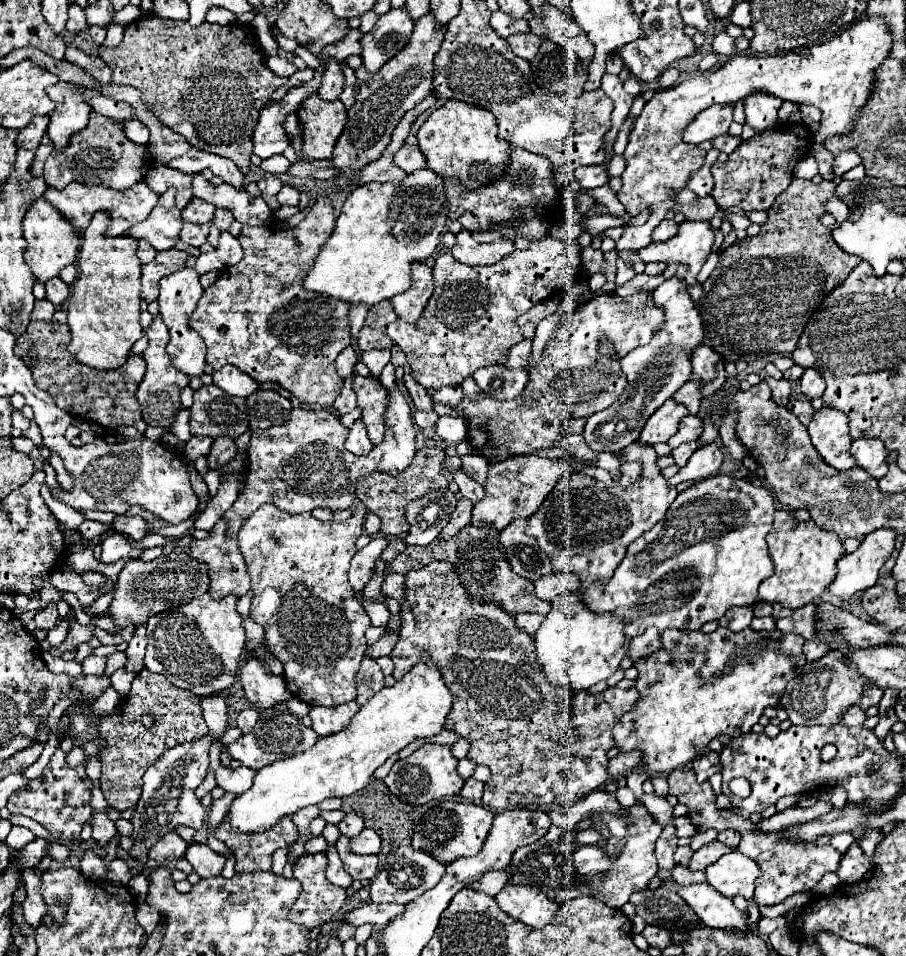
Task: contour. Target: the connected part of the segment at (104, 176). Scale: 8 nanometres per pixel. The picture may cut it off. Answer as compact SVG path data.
M97 112L89 114L89 124L85 130L77 132L69 140L69 148L63 154L51 154L45 162L45 182L57 190L65 188L69 182L79 184L103 184L113 190L129 190L137 180L143 180L153 164L151 152L143 144L135 144L125 136L119 122Z

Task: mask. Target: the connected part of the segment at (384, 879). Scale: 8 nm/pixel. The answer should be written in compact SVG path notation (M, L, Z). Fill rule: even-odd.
M399 846L395 850L391 850L377 876L371 880L371 886L369 886L369 896L371 896L371 902L395 902L395 904L409 904L413 902L417 896L421 896L423 892L427 892L429 888L433 888L441 876L445 874L449 864L441 864L441 860L435 860L429 852L425 850L413 850L411 846Z

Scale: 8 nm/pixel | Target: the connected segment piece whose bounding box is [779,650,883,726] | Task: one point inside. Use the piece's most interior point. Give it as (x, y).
(821, 694)

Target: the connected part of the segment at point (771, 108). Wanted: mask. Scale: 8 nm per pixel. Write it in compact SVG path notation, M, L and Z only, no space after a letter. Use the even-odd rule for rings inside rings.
M761 92L751 94L749 98L745 98L745 114L747 114L745 124L749 128L753 128L755 132L765 132L765 130L777 128L779 126L777 110L779 110L781 102L783 100L779 100L775 96L765 96Z

